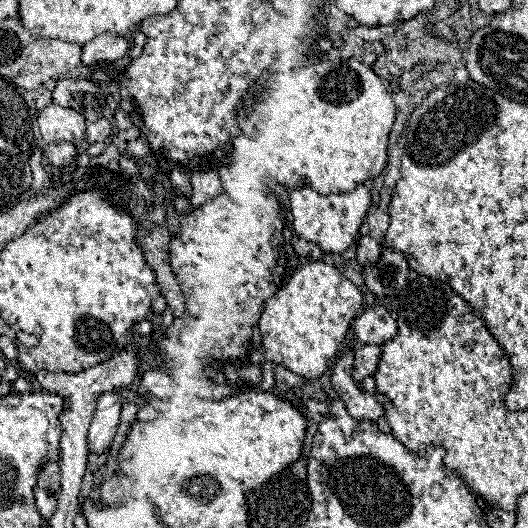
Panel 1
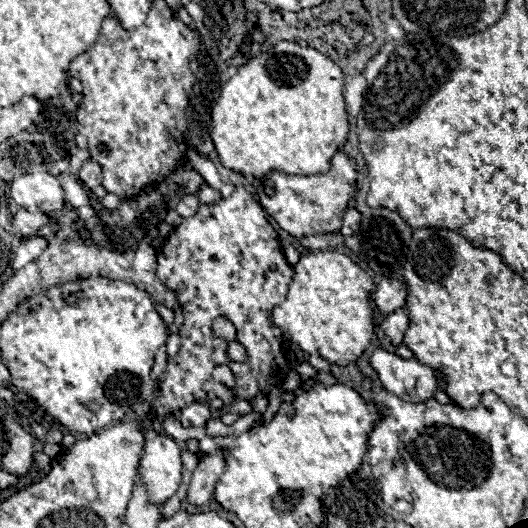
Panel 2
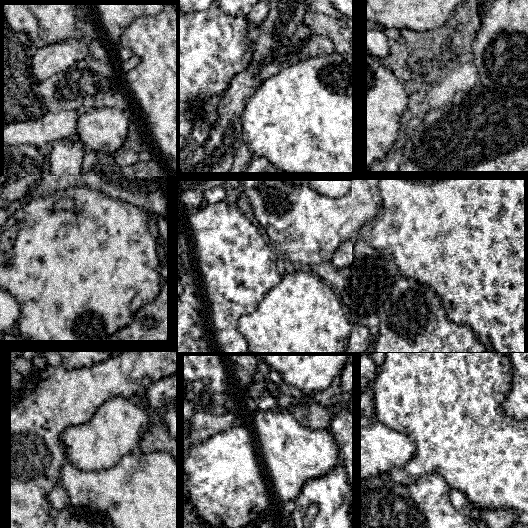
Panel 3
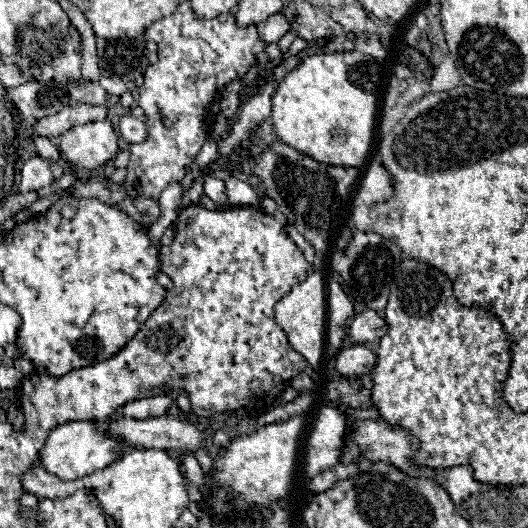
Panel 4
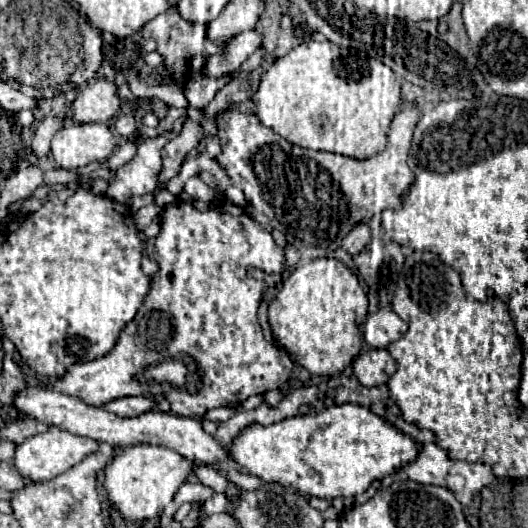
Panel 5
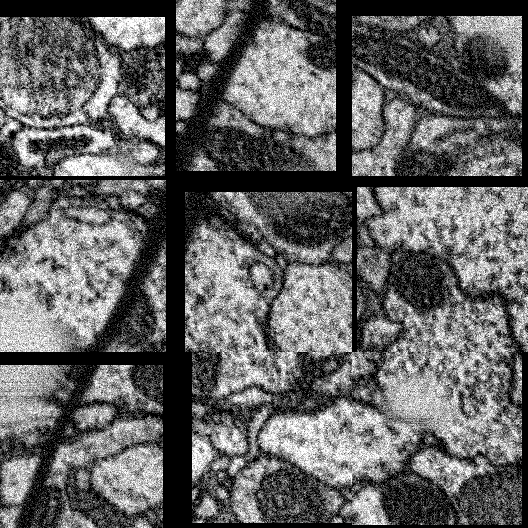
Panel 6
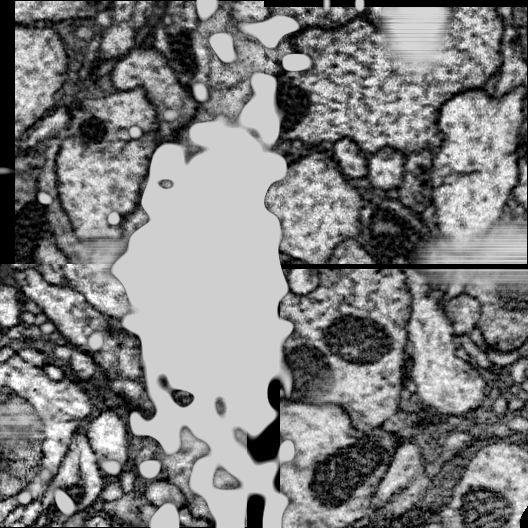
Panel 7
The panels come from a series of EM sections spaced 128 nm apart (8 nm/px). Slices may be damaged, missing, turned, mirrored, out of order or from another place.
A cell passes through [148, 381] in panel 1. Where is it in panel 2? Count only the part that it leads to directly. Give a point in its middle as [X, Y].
[198, 415]

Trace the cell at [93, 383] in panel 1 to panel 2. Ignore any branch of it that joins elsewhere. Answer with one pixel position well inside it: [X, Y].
[144, 518]

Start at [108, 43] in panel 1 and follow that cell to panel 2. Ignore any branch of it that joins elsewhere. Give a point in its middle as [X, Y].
[12, 120]

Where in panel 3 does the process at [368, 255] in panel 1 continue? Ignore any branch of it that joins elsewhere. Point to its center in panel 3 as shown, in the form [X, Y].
[348, 253]

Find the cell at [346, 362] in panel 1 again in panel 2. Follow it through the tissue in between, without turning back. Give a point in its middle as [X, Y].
[409, 380]

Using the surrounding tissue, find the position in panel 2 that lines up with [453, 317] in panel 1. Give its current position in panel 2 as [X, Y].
[460, 264]

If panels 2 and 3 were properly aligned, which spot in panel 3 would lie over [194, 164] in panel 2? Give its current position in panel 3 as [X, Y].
[215, 149]

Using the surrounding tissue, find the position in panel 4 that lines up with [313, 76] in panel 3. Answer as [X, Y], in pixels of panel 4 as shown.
[340, 79]

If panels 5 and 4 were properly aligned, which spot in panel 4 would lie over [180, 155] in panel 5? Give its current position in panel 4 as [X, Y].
[192, 158]

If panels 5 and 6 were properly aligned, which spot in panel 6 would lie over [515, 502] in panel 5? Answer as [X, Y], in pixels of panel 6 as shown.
[504, 496]

